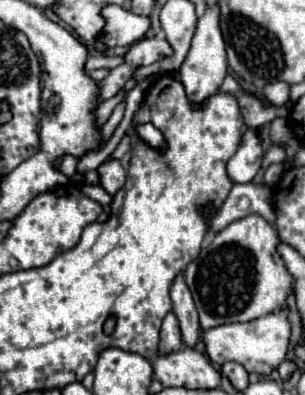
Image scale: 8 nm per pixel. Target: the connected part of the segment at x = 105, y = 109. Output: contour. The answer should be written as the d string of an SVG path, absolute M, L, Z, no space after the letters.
M121 90L115 98L105 100L105 102L101 102L101 104L99 104L99 108L95 110L95 128L103 126L103 124L107 122L107 118L109 118L109 116L111 116L111 112L113 112L113 108L115 108L121 100L123 100L123 90Z

